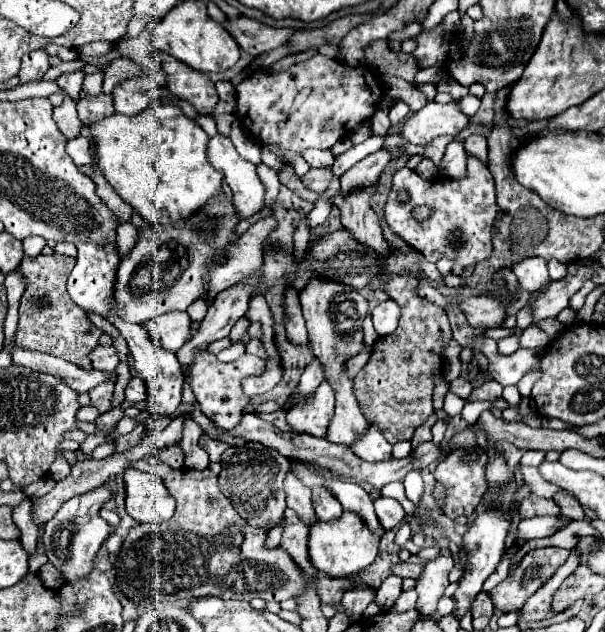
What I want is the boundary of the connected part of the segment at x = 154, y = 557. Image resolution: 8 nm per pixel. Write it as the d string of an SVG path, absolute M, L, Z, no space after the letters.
M148 457L132 463L138 471L150 471L152 475L160 477L168 491L178 501L176 513L172 521L166 521L162 525L148 525L140 523L134 525L128 533L128 537L122 541L122 547L118 551L116 559L116 575L114 585L124 593L128 599L134 601L134 605L140 605L142 601L156 601L156 603L172 603L180 599L192 599L196 595L212 595L222 599L236 599L236 601L252 601L254 597L260 597L264 601L286 601L296 595L300 595L300 589L304 589L304 577L300 577L300 569L292 565L292 559L284 553L284 549L266 549L266 531L252 529L232 507L232 503L220 493L218 489L218 475L210 469L196 471L196 469L172 469L164 465L158 457Z

